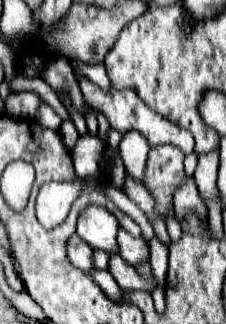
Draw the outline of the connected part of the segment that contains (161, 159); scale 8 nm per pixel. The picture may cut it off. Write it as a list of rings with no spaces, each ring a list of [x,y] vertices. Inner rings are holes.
[[[157,146],[149,152],[149,190],[155,196],[157,212],[165,216],[173,202],[173,192],[183,180],[183,154],[173,146]]]

